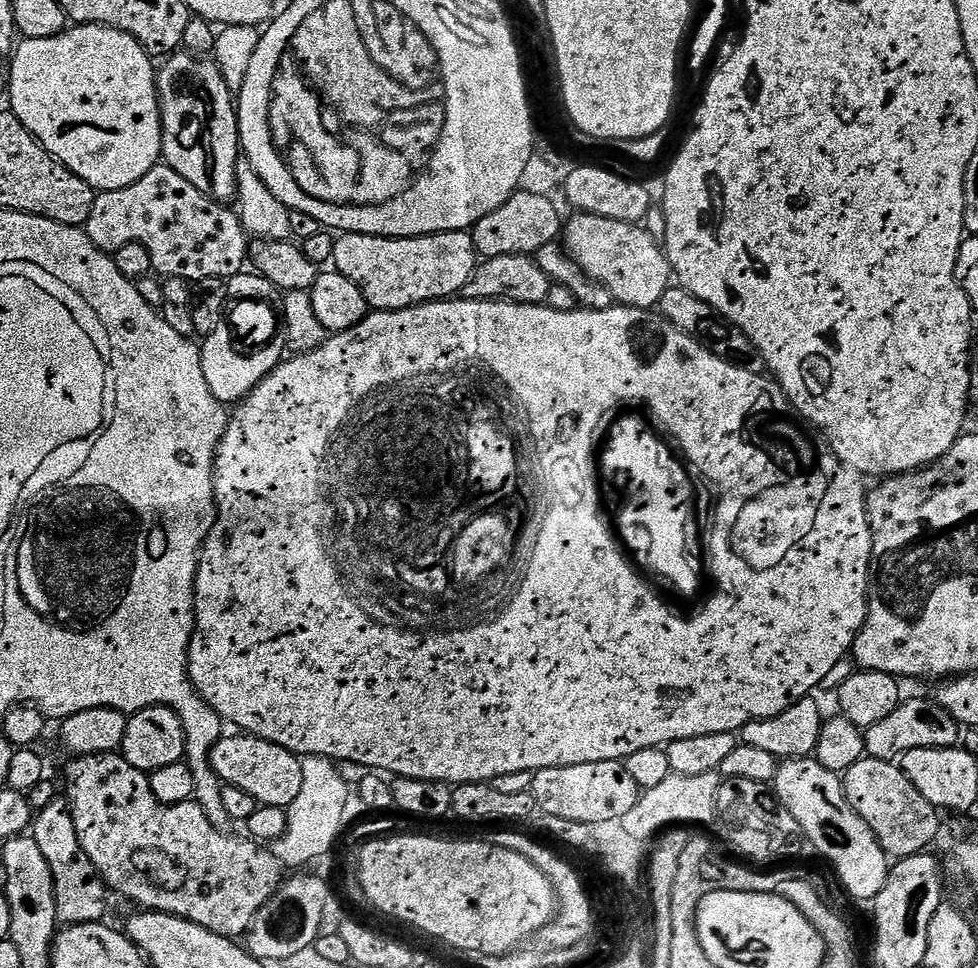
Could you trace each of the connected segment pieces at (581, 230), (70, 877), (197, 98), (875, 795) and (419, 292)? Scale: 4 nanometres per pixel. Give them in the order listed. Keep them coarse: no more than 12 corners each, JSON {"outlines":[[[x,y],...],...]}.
{"outlines":[[[576,212],[564,251],[625,308],[673,283],[640,224]],[[67,799],[30,835],[54,878],[57,921],[101,923],[110,889],[78,842]],[[215,59],[159,65],[163,163],[235,201],[238,104]],[[893,761],[843,773],[889,857],[933,847],[941,813]],[[467,231],[336,236],[331,263],[389,312],[463,293]]]}

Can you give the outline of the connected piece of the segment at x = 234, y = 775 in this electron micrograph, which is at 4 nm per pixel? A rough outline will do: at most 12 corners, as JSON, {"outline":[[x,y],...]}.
{"outline":[[247,734],[221,735],[220,781],[257,805],[293,807],[301,757]]}

